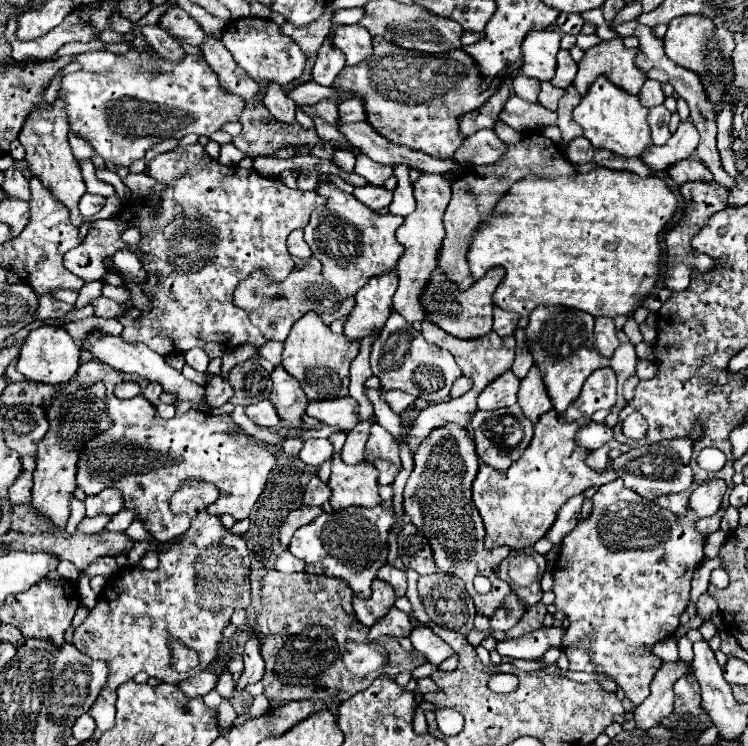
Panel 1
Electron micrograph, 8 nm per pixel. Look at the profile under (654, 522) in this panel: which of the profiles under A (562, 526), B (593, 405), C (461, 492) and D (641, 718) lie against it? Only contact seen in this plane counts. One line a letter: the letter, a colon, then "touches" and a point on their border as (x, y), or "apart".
A: touches (568, 533)
B: touches (608, 482)
C: apart
D: touches (649, 685)

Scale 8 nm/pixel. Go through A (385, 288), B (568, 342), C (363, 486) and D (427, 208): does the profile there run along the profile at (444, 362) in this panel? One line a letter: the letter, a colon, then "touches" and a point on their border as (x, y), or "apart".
A: touches (384, 324)
B: apart
C: apart
D: touches (403, 317)

